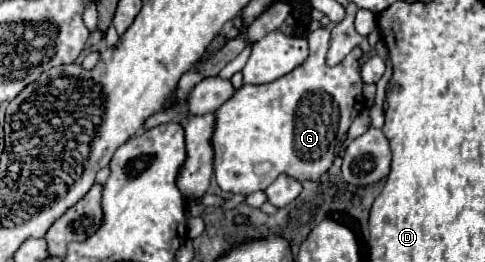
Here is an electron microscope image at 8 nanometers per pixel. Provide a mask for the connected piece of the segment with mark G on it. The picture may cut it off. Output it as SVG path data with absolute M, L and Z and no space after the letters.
M320 27L320 29L312 31L312 33L308 35L308 43L310 43L310 55L308 55L308 59L306 59L300 67L296 67L292 73L288 73L288 75L284 75L284 77L280 77L280 79L276 79L276 81L272 81L272 83L266 83L266 85L242 85L242 87L216 111L216 131L214 131L214 135L212 135L212 145L214 145L214 177L216 177L216 183L218 183L218 187L220 187L222 191L226 191L226 193L242 193L242 195L254 193L254 191L264 191L264 189L266 189L270 183L274 183L274 179L278 179L280 175L288 175L288 177L292 177L292 179L296 179L296 181L300 181L300 183L304 183L304 181L318 181L318 179L332 167L332 163L334 163L334 159L336 159L334 145L336 145L336 143L342 143L342 141L346 139L346 133L348 133L348 129L350 129L354 117L366 107L366 105L364 105L364 95L362 95L362 79L360 79L360 73L358 73L358 69L360 69L360 59L362 59L362 49L360 49L360 47L352 49L338 65L330 67L330 65L326 65L326 53L328 53L328 49L330 49L330 31L328 31L326 27Z

